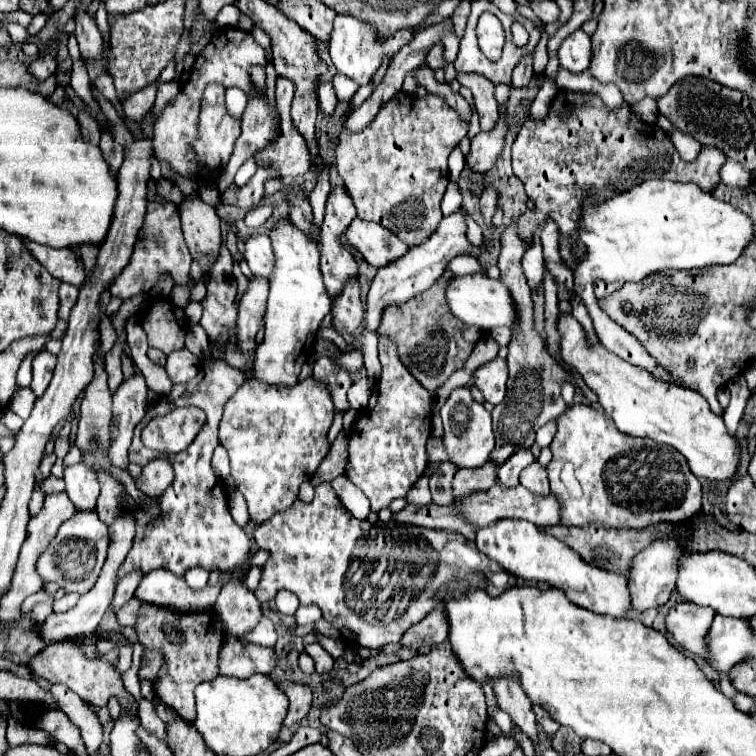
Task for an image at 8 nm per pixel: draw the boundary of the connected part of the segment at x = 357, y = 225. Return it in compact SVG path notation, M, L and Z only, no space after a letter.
M358 217L352 221L352 225L348 227L348 233L344 237L376 269L402 257L410 249L408 243L400 241L392 231L388 231L382 225L376 225L372 221L362 221Z

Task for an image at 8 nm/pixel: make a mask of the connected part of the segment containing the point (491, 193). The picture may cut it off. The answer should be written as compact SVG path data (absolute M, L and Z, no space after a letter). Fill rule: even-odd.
M486 185L484 191L482 191L482 197L480 197L480 209L482 209L486 223L492 221L496 205L498 205L498 189L492 187L492 185Z

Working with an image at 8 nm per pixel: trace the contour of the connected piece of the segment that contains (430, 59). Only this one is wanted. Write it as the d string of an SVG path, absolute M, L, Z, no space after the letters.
M440 43L434 44L432 49L428 51L428 55L426 55L426 65L428 65L430 69L438 69L438 67L444 65L444 59L442 59L442 45Z

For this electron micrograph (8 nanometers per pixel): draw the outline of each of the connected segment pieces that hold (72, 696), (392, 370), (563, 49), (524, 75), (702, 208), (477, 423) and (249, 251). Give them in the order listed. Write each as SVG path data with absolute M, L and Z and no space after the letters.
M52 685L48 693L52 695L56 709L60 709L80 729L88 753L90 755L96 753L98 745L102 743L102 725L98 717L88 709L88 705L76 693L72 693L64 685Z
M380 337L378 353L382 377L372 391L368 407L356 415L348 433L348 465L344 473L366 493L374 513L388 507L392 499L406 497L412 485L422 477L428 465L426 443L432 429L432 395L408 373L408 369L400 363L398 353L390 347L396 347L396 343L388 337Z
M582 29L574 31L568 39L564 39L564 43L558 49L558 57L560 57L560 65L566 67L568 71L574 73L582 73L588 69L590 65L590 57L592 57L592 49L590 49L590 35L586 35Z
M528 55L520 63L520 67L514 69L514 73L512 73L512 87L528 87L532 75L534 75L534 71L532 71L532 55Z
M648 179L648 181L644 181L644 185L636 185L636 189L630 189L628 193L620 193L608 201L602 201L602 203L596 203L596 201L592 201L592 197L586 197L584 215L580 219L580 241L586 243L588 253L584 255L582 261L576 263L572 247L570 247L572 239L560 235L560 257L572 269L572 273L578 281L578 295L584 301L584 305L586 305L586 309L588 309L594 325L596 325L596 333L600 337L600 343L606 349L610 349L612 353L616 353L620 359L652 373L654 379L686 387L678 377L674 377L664 367L660 367L626 329L622 329L620 325L614 325L614 321L610 317L606 317L604 311L600 311L600 307L594 299L592 283L594 283L594 279L603 279L606 282L617 280L639 282L644 277L648 277L650 273L664 271L664 269L690 271L690 269L708 267L708 265L734 263L742 255L742 251L754 241L752 219L746 213L742 213L740 209L732 207L730 203L720 201L712 193L700 189L696 183L674 183L668 179Z
M458 387L450 393L448 401L444 403L440 411L442 423L444 423L444 447L450 455L450 461L458 467L476 469L478 465L484 465L494 449L494 433L492 433L492 421L490 413L484 409L484 405L476 403L470 395L468 387Z
M254 233L244 241L244 259L254 275L270 277L274 269L274 253L268 235Z

